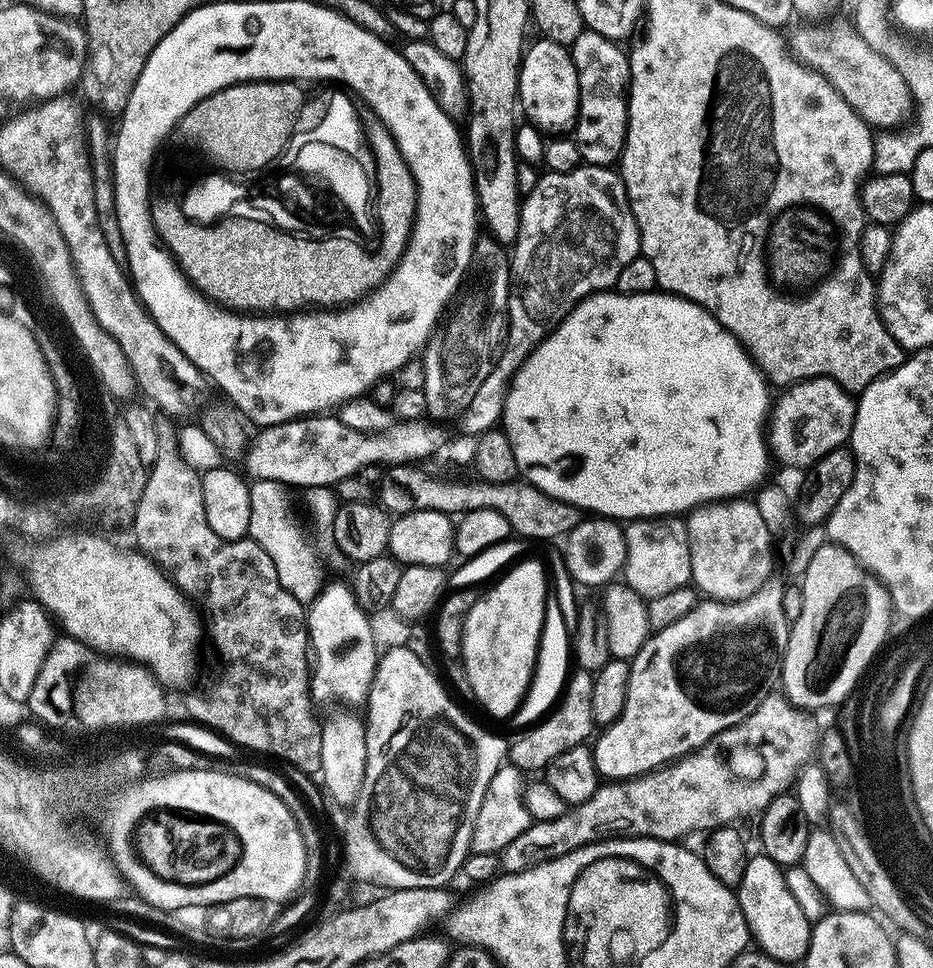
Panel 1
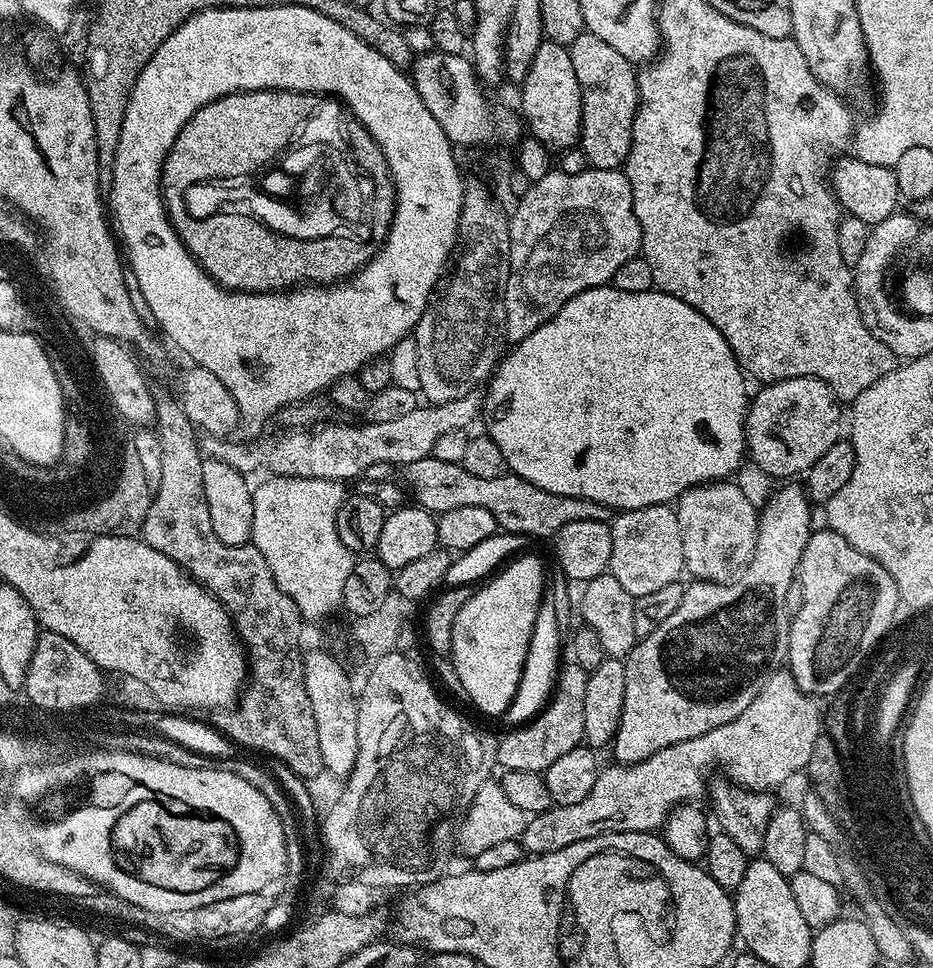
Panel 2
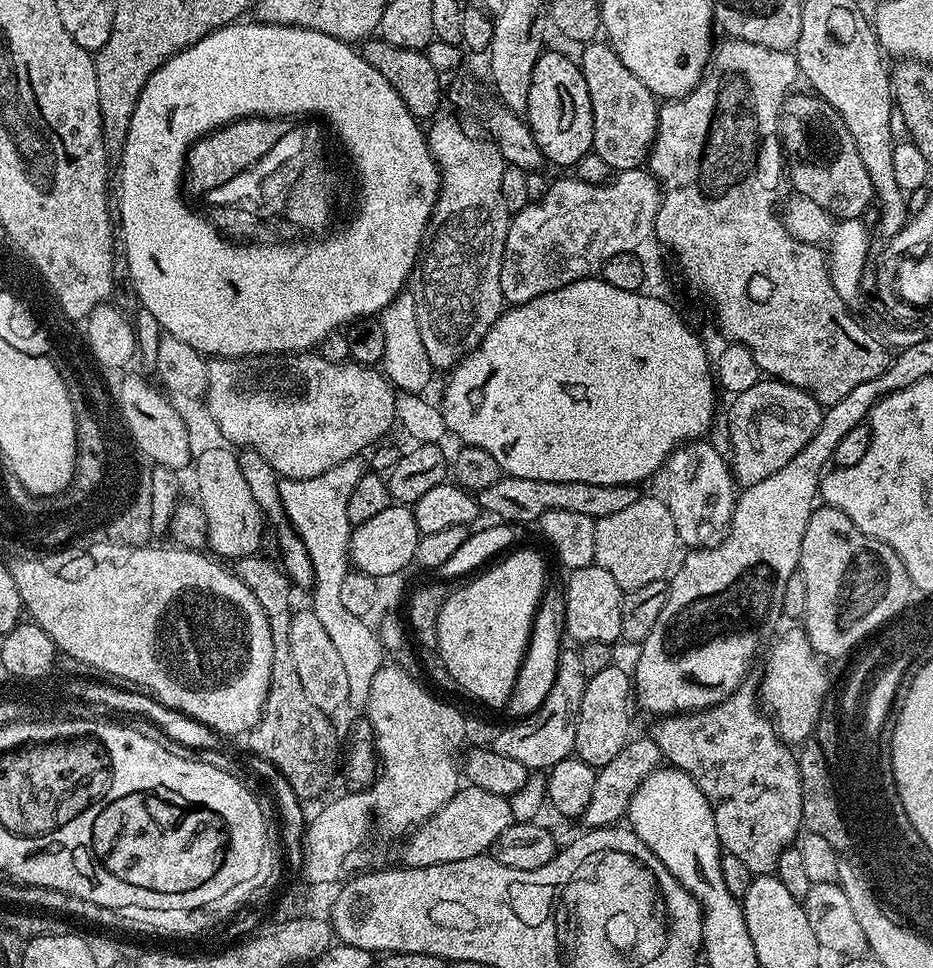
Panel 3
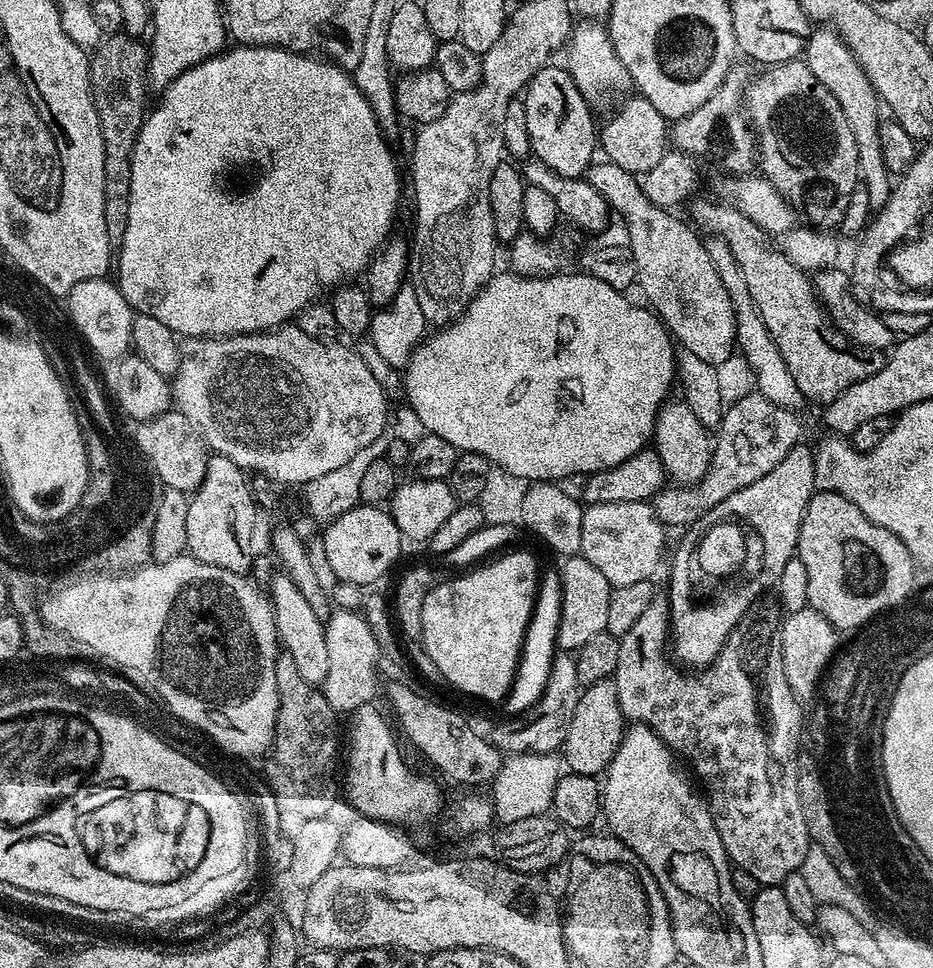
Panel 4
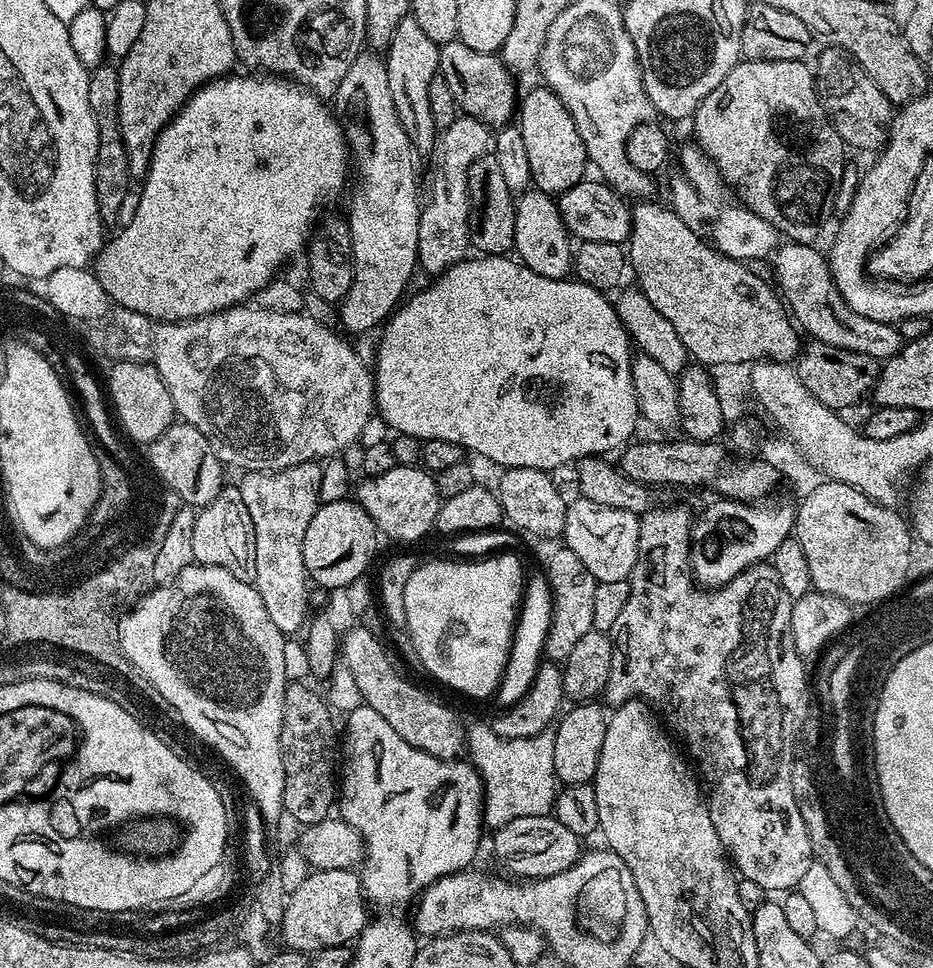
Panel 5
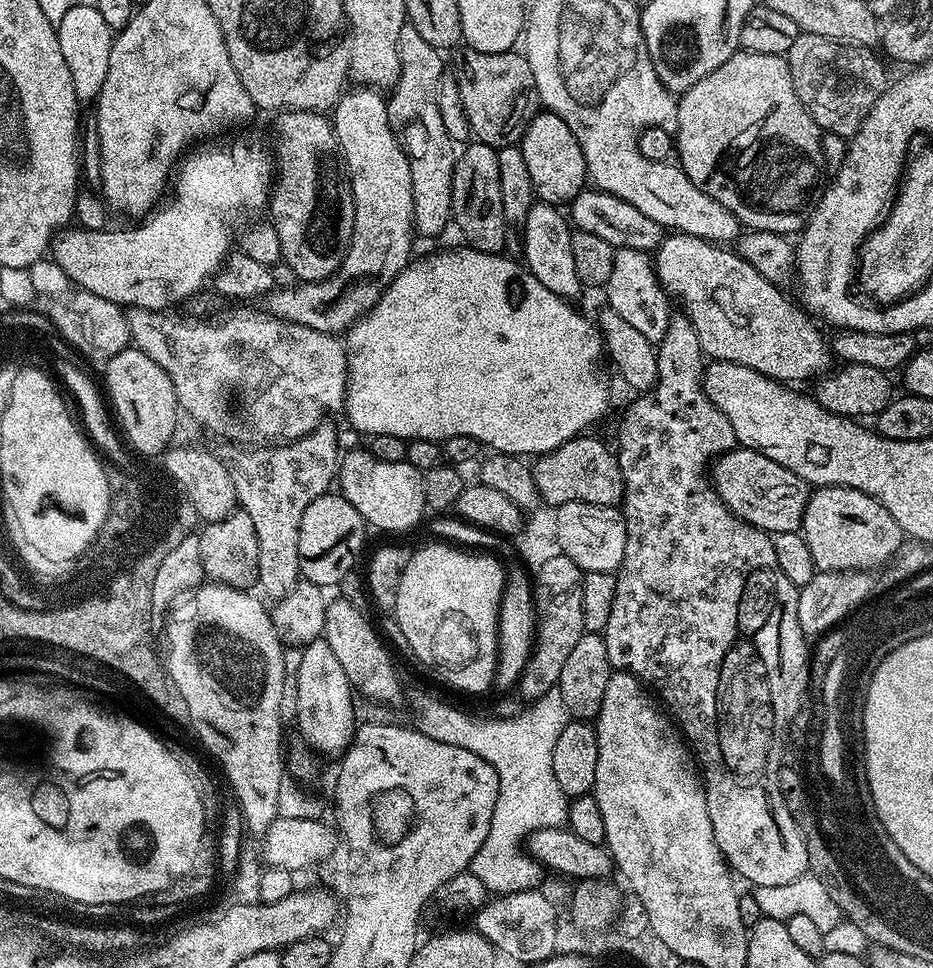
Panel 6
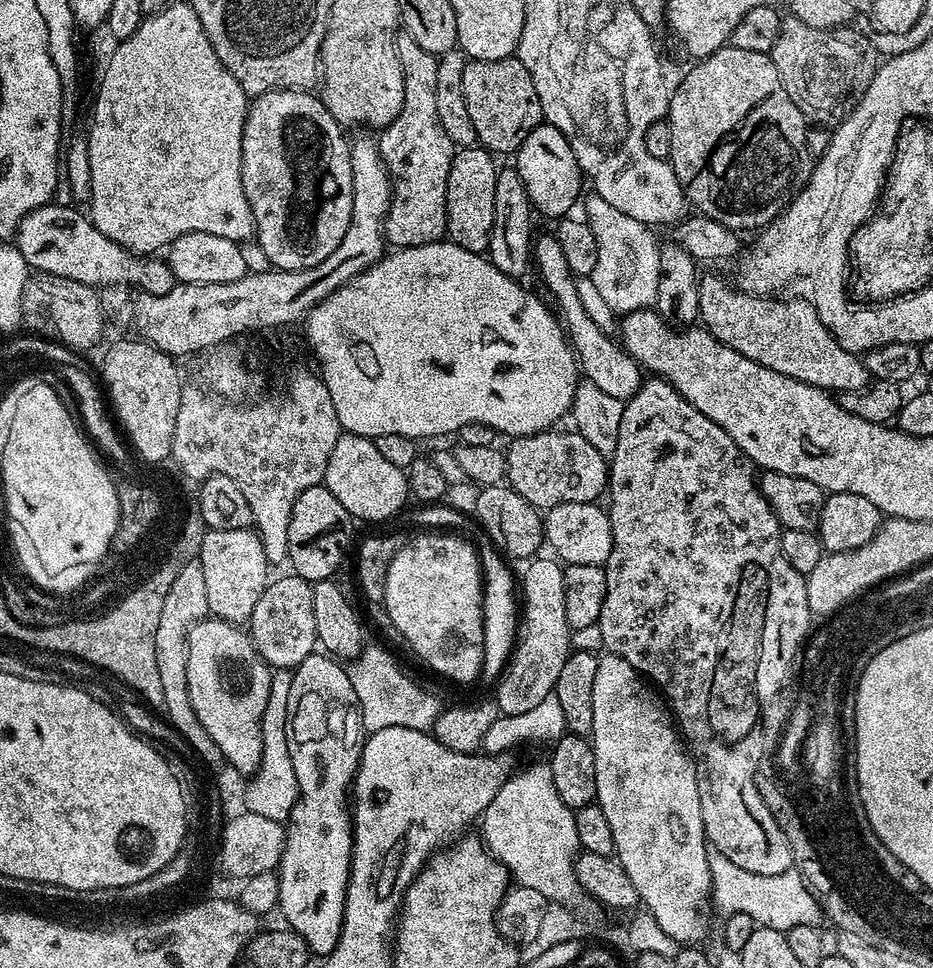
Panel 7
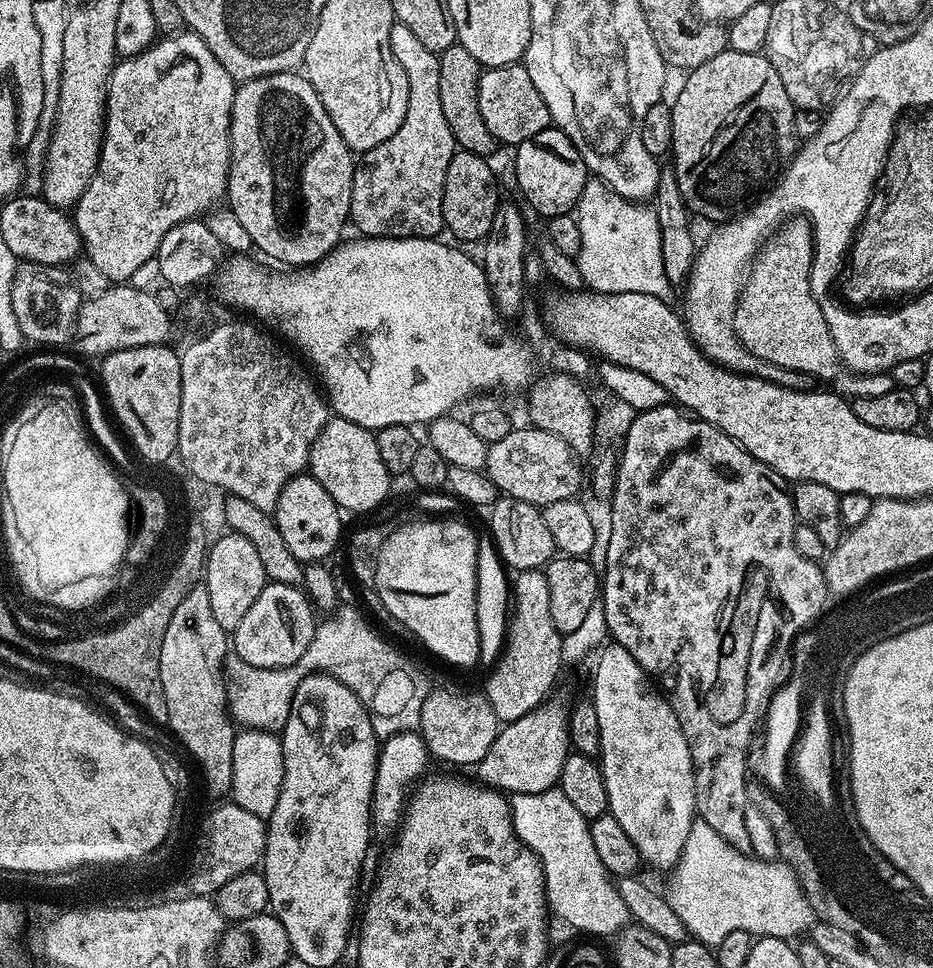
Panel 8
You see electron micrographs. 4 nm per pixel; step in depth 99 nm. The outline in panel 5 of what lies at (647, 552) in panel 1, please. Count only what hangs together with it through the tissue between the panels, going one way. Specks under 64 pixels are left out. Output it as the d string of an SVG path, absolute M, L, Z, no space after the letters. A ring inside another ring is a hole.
M583 498L571 501L566 510L566 526L562 533L563 543L594 574L598 582L622 582L631 577L638 562L638 538L640 537L640 516L630 510L614 506L602 506Z

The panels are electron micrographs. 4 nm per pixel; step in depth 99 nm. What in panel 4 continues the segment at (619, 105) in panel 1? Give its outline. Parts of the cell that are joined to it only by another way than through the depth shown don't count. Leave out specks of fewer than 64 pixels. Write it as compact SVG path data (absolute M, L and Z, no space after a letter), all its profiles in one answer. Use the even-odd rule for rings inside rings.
M632 94L629 100L620 104L620 109L609 118L598 132L598 144L606 160L616 166L622 166L630 174L643 178L670 150L670 124L646 98Z

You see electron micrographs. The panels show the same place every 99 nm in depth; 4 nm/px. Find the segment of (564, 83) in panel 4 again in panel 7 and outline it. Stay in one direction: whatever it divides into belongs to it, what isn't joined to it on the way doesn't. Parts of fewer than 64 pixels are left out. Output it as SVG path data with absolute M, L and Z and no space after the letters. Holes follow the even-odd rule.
M541 122L535 130L522 142L522 146L514 153L514 166L522 178L522 186L526 186L526 194L530 198L533 209L544 216L564 218L572 207L577 207L581 199L580 180L582 173L580 163L570 146L568 139L553 124Z

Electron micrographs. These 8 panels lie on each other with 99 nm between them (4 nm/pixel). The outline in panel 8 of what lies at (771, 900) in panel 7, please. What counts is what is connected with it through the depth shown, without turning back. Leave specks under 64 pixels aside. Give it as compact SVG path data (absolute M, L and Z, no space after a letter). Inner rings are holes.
M699 818L692 822L684 852L671 876L670 903L684 923L685 933L709 946L722 942L734 930L746 930L753 938L773 936L791 941L792 936L803 937L818 920L791 866L779 858L755 860L742 854Z

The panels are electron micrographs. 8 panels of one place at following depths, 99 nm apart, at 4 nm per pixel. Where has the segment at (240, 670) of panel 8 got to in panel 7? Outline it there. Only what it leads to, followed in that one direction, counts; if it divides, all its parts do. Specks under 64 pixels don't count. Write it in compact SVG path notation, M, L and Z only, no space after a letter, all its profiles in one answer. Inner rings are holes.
M365 647L360 655L347 665L347 670L354 686L354 694L358 694L360 710L372 732L386 730L390 726L406 726L419 732L435 729L442 711L439 698L434 693L427 692L422 685L415 684L386 649Z

